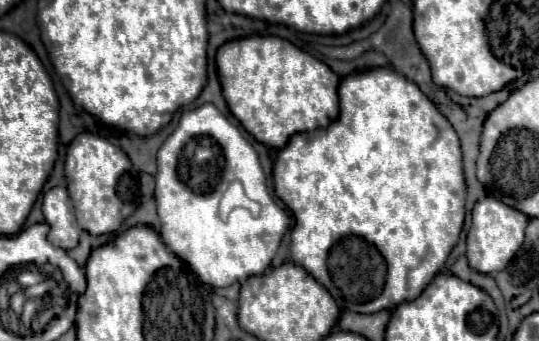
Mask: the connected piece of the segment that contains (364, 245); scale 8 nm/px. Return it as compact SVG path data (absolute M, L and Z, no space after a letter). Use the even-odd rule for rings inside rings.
M373 67L367 71L351 73L341 79L339 83L339 101L341 113L329 125L309 133L297 133L289 139L289 143L279 151L275 165L273 165L273 183L275 195L293 211L295 227L291 231L291 257L303 269L307 269L327 291L333 295L341 309L349 309L355 313L377 313L381 309L393 309L403 301L411 301L421 295L423 287L437 275L437 271L445 265L451 249L457 245L459 235L465 223L465 177L461 165L461 149L459 137L451 123L439 113L433 101L405 75L397 73L393 67Z

